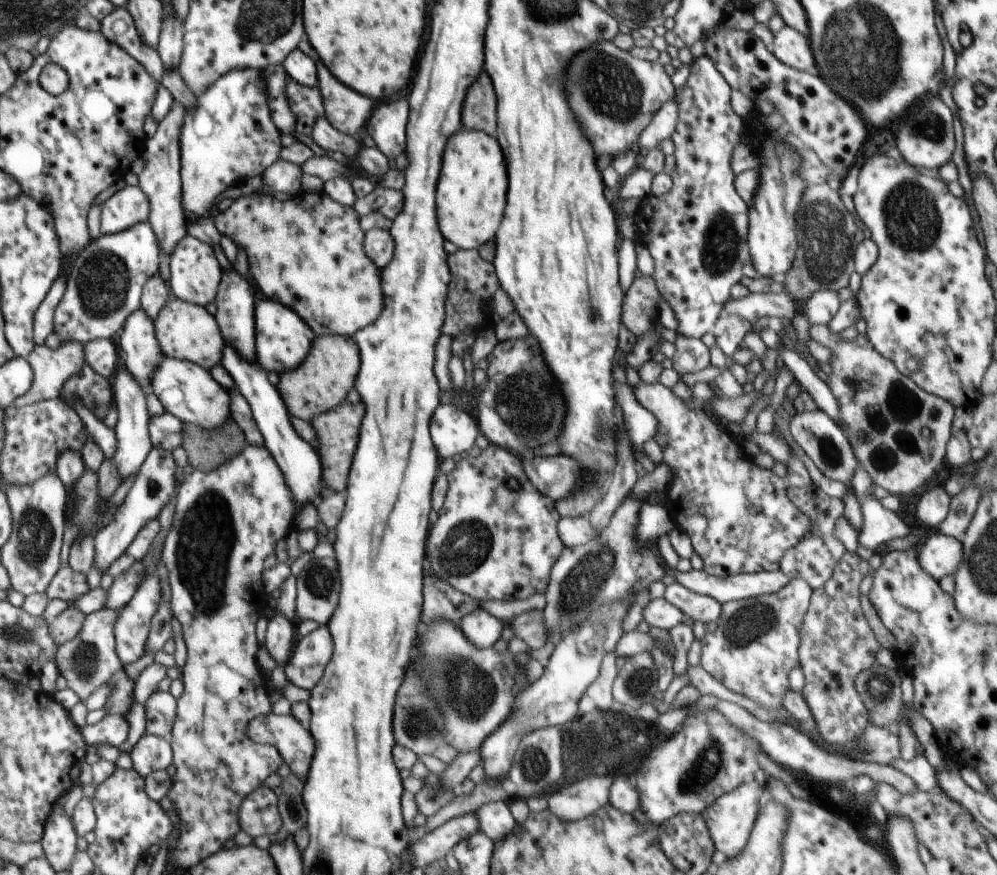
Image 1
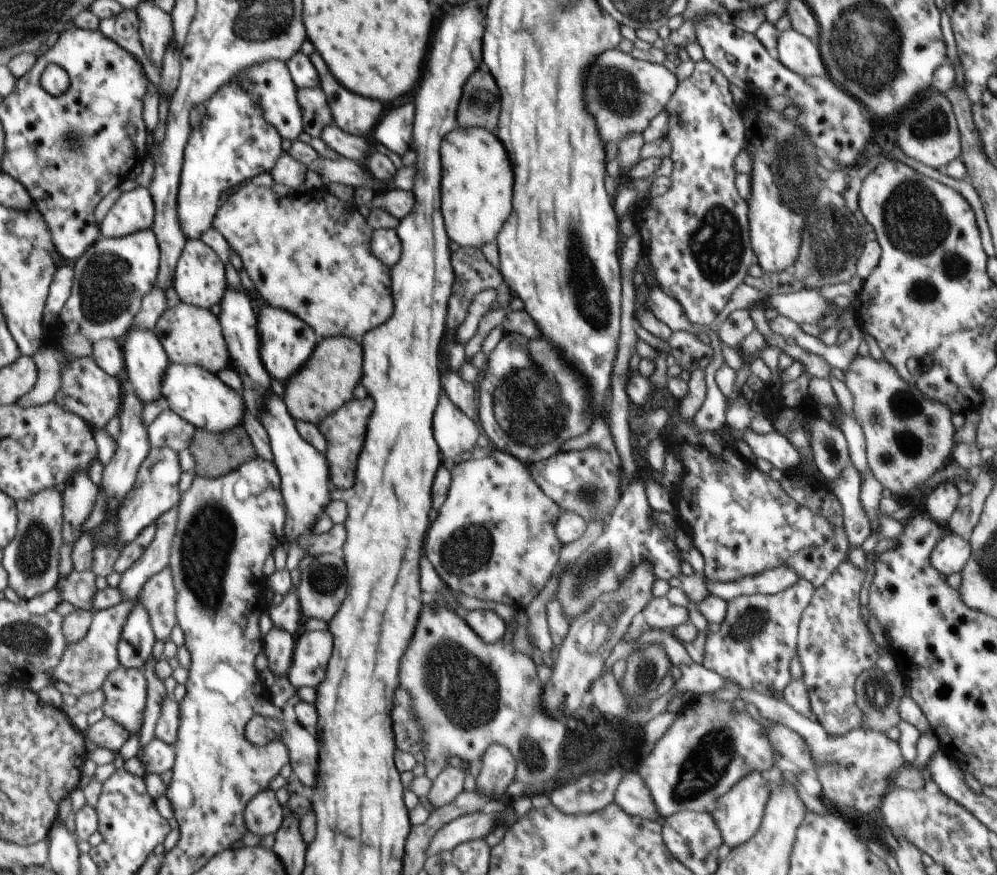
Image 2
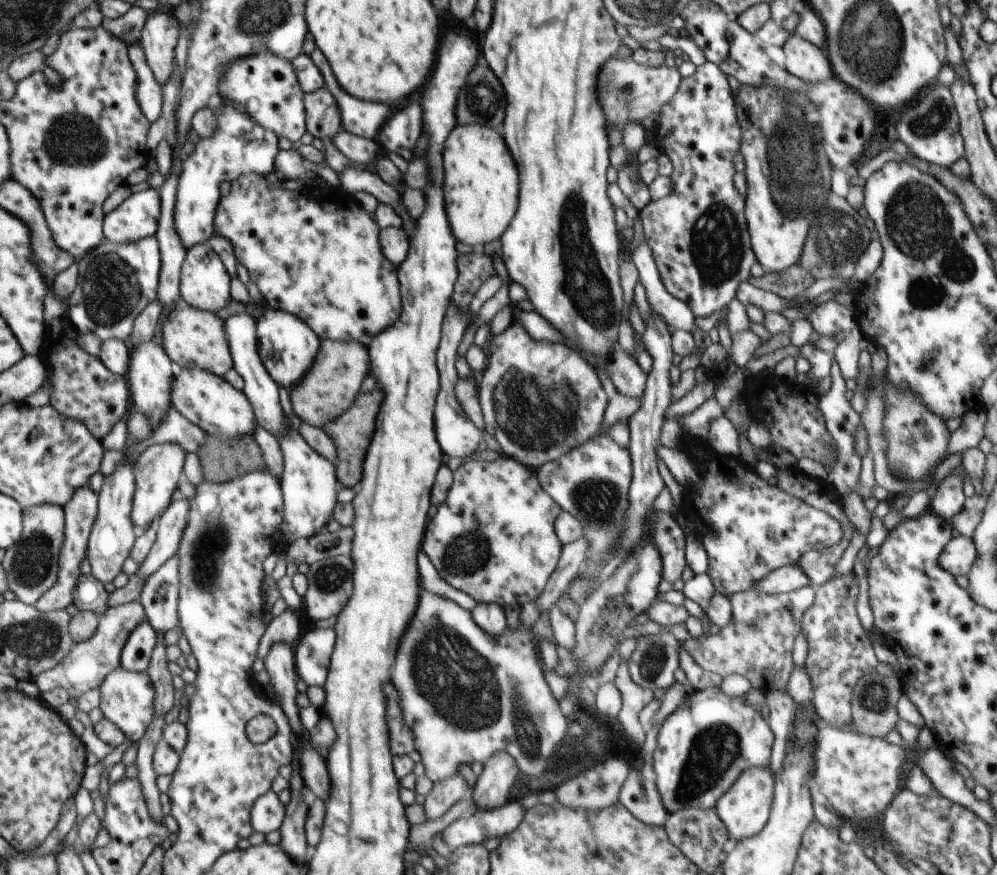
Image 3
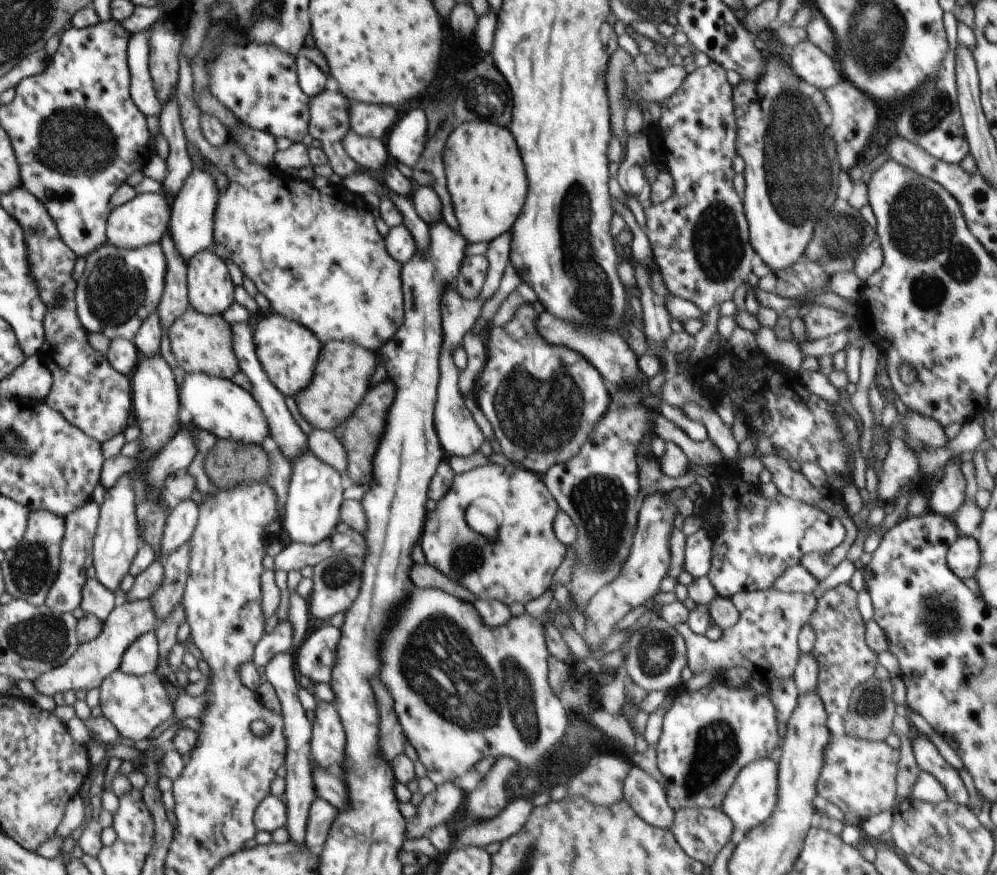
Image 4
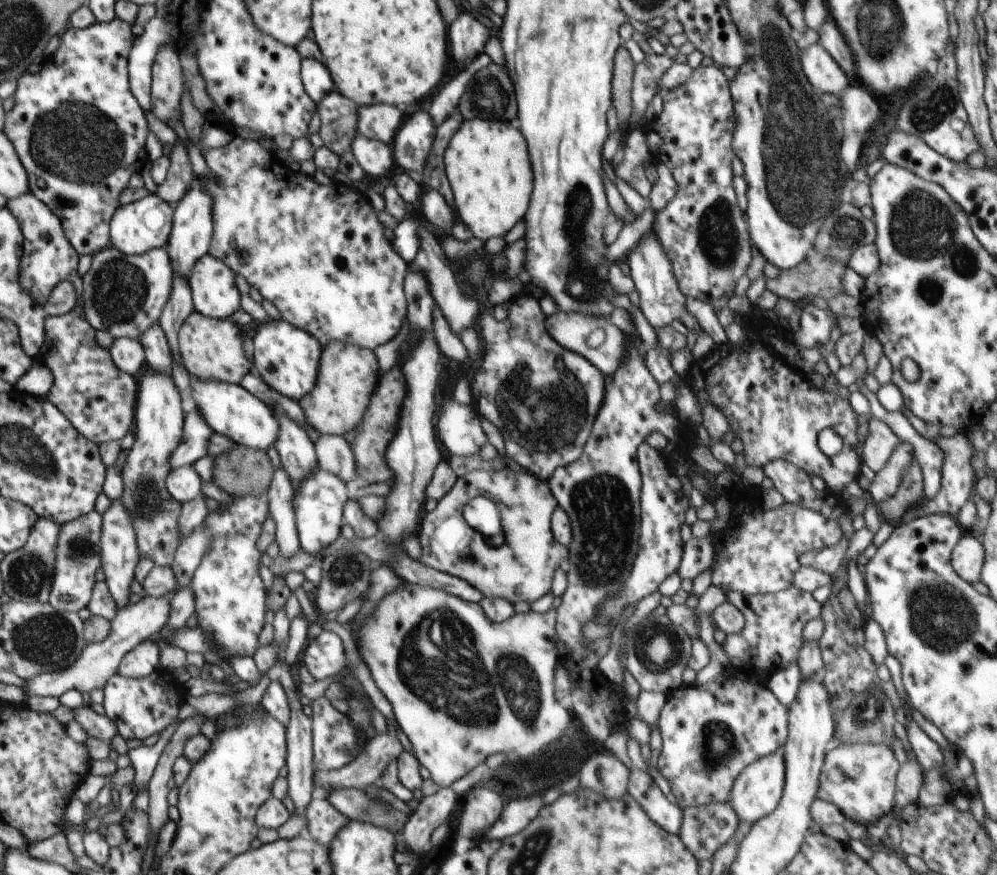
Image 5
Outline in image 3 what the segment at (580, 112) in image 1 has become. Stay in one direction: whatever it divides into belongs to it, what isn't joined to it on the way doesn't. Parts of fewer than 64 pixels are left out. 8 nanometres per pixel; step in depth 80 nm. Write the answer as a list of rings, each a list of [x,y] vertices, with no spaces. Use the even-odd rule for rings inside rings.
[[[610,57],[600,74],[600,86],[598,86],[598,100],[604,108],[606,120],[610,129],[622,129],[629,122],[642,121],[652,114],[659,115],[662,106],[676,94],[683,76],[678,67],[649,67],[638,64],[634,59],[618,59]]]

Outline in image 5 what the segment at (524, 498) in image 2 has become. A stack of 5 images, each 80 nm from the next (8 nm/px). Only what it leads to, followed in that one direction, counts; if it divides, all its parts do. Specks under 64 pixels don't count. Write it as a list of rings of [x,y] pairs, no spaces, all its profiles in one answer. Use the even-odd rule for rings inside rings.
[[[506,467],[501,470],[483,469],[470,472],[466,476],[458,476],[454,488],[438,502],[438,506],[432,512],[426,511],[422,514],[416,534],[422,550],[419,562],[468,582],[482,594],[483,598],[504,598],[513,605],[520,601],[530,604],[551,591],[555,571],[565,565],[569,556],[568,548],[555,540],[551,530],[552,514],[556,508],[558,508],[556,498],[552,495],[547,482],[528,472],[513,472]],[[477,497],[491,501],[498,500],[496,506],[500,506],[500,512],[502,510],[506,512],[506,522],[504,522],[506,544],[498,548],[488,546],[484,536],[472,530],[464,520],[463,509]]]

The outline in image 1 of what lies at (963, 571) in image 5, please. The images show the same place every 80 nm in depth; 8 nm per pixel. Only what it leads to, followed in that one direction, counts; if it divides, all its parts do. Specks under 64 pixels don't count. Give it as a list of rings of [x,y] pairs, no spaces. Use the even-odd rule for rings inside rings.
[[[934,531],[917,551],[918,562],[935,579],[955,574],[963,559],[963,544],[957,538]]]

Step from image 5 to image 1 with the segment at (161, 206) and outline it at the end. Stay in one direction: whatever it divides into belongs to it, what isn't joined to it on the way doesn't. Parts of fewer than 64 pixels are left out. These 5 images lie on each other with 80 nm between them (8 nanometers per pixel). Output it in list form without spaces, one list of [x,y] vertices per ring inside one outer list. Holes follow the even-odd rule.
[[[127,185],[104,202],[100,232],[113,235],[138,223],[147,222],[150,214],[148,196],[141,187]]]

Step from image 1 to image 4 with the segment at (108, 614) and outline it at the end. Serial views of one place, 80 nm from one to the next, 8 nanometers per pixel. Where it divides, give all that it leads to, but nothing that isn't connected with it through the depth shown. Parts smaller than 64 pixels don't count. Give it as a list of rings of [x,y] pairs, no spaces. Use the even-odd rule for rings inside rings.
[[[150,599],[134,600],[118,604],[108,619],[103,622],[102,633],[91,642],[82,643],[78,651],[60,667],[42,674],[34,680],[38,693],[55,696],[65,691],[74,691],[83,696],[88,691],[100,689],[102,682],[119,670],[126,650],[140,637],[147,633],[155,633],[160,622],[155,614],[153,603]]]

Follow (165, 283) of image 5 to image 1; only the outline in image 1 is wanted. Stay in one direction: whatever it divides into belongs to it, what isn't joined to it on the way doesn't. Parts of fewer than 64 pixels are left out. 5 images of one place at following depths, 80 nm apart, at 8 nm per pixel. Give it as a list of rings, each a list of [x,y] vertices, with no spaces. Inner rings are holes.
[[[148,222],[135,224],[113,235],[101,235],[86,245],[80,254],[70,261],[66,292],[55,310],[54,332],[44,344],[51,349],[57,349],[66,341],[81,342],[85,345],[88,341],[112,338],[120,328],[124,328],[129,316],[141,308],[144,285],[151,276],[158,273],[160,256],[162,254],[157,236]]]

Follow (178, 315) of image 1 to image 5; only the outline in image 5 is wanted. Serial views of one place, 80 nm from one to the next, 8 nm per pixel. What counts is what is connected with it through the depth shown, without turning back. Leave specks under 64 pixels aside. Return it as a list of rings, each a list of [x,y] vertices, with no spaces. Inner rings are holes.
[[[192,311],[192,314],[182,322],[178,338],[179,353],[183,358],[181,366],[198,379],[239,384],[240,380],[254,369],[243,347],[242,331],[229,319],[215,319]]]

